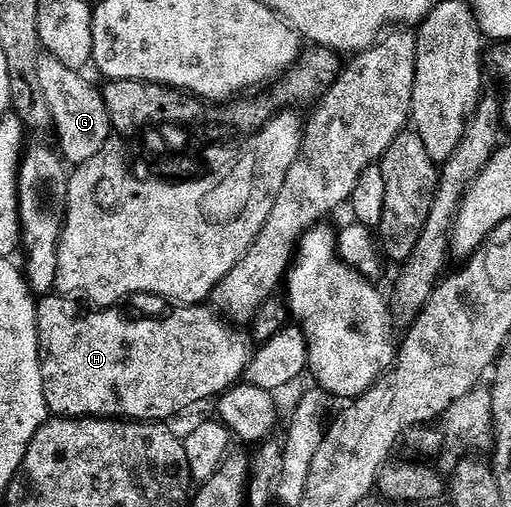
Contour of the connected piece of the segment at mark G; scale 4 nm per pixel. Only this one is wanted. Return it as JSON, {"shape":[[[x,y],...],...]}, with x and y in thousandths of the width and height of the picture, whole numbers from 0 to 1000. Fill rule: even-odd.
{"shape":[[[82,108],[74,120],[72,144],[80,162],[78,187],[96,203],[112,268],[119,274],[117,306],[129,325],[149,327],[186,312],[217,272],[217,247],[205,197],[192,168],[172,166],[157,142],[133,136],[108,112]]]}

